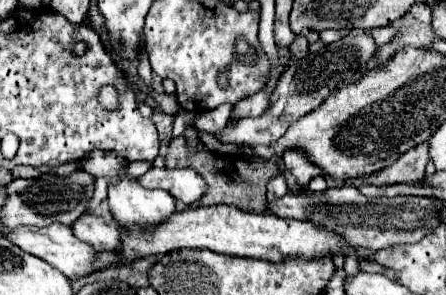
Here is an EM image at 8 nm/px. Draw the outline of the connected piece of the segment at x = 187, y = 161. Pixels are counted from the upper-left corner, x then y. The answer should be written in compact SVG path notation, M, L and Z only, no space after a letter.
M185 135L171 139L169 143L169 153L165 157L167 167L191 167L197 171L205 183L207 183L207 193L199 199L199 205L231 205L239 207L243 211L251 213L263 213L267 209L267 199L265 199L265 187L267 181L271 181L277 173L281 173L279 165L275 159L259 159L259 157L233 157L233 155L219 155L209 151L203 143L199 149L191 149Z

